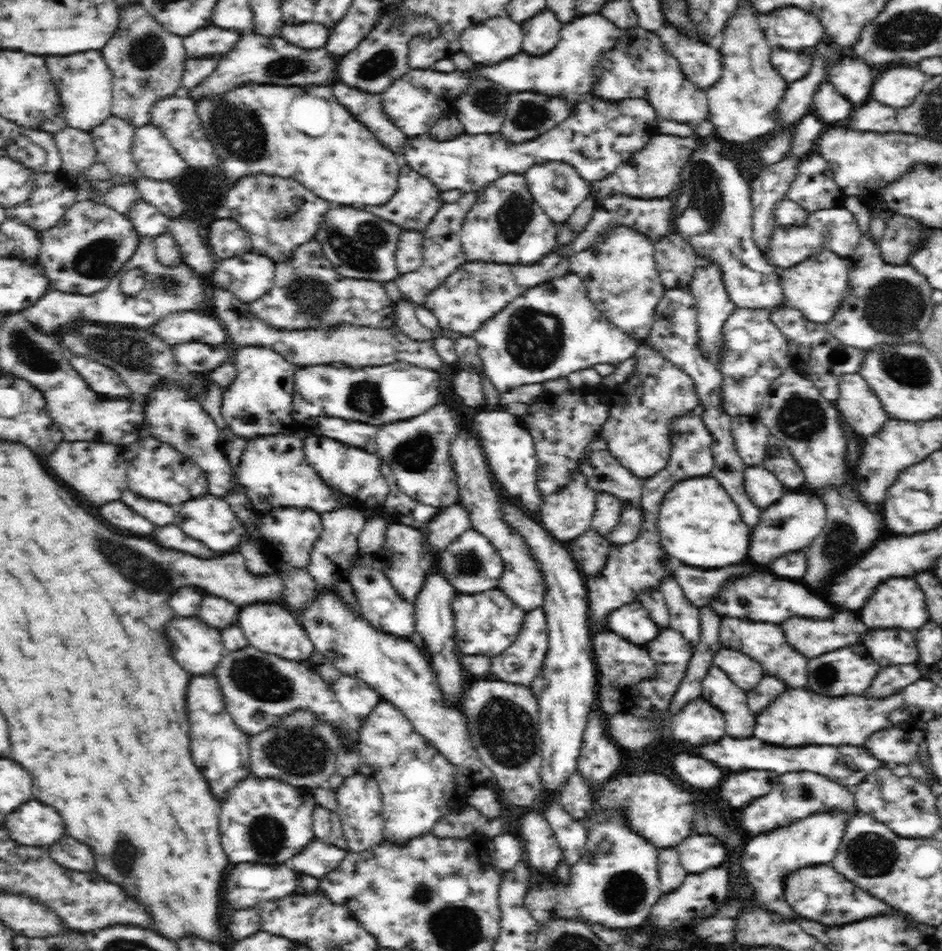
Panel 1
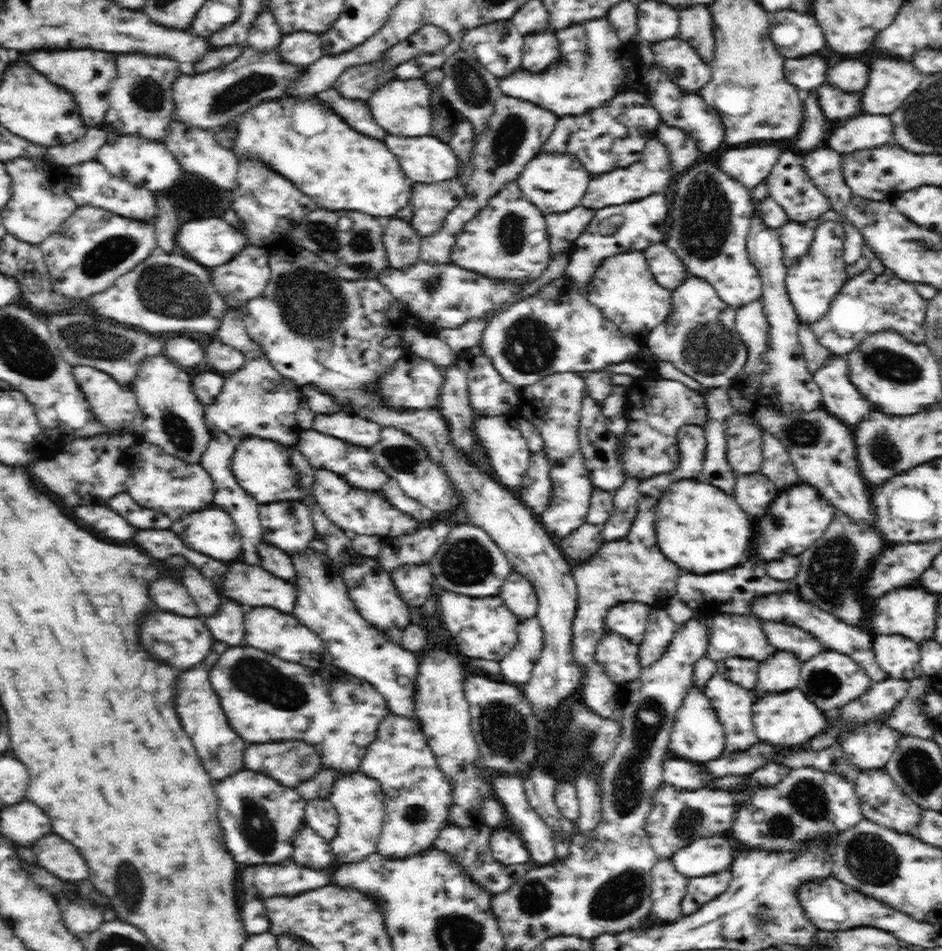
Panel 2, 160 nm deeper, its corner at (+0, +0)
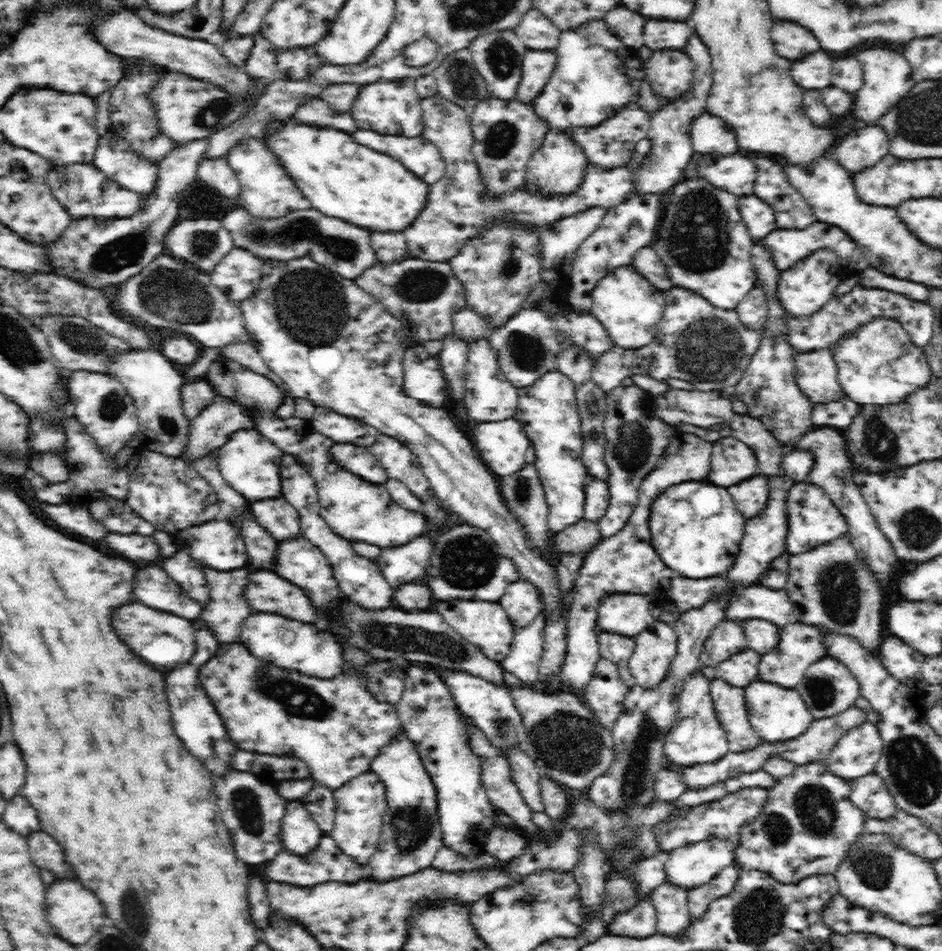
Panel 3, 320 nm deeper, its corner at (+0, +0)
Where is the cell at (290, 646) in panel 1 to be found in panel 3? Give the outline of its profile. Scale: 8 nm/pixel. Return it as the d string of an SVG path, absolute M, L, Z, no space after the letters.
M258 612L244 620L240 642L254 656L282 668L296 669L308 676L331 679L346 668L337 639L317 624Z

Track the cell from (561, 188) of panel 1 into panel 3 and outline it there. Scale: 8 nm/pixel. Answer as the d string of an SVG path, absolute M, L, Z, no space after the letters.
M553 130L547 135L547 139L544 140L527 165L524 187L528 191L536 192L542 196L556 196L557 198L570 196L582 186L584 176L587 175L589 168L588 158L580 146L573 143L572 139L562 132Z

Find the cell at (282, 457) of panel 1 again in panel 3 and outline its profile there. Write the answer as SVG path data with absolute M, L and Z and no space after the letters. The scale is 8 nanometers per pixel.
M238 430L218 449L218 468L224 480L248 500L283 498L280 461L284 452L258 430Z

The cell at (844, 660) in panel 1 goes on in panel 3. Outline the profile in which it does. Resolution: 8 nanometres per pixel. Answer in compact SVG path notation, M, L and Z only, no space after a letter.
M827 655L808 666L796 690L816 720L830 718L844 712L846 708L856 704L856 698L862 694L859 680L852 674L848 665Z

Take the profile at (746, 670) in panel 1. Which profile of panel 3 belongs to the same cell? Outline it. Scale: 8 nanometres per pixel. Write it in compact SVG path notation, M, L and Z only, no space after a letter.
M750 650L715 666L716 678L735 687L746 687L759 679L761 655Z

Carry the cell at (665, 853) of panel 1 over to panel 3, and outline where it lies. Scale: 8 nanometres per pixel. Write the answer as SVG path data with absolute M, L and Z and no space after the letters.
M662 881L647 894L650 904L654 905L657 918L657 932L676 935L692 920L687 905L688 889L678 884Z

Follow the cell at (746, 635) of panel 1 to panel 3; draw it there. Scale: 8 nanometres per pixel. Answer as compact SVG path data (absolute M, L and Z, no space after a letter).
M727 619L718 623L705 645L705 652L700 658L701 664L715 667L732 656L752 650L747 642L743 623Z

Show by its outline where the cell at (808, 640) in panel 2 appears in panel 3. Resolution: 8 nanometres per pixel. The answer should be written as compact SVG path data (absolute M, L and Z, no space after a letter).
M749 619L743 626L752 651L760 655L771 652L782 635L782 627L766 620Z

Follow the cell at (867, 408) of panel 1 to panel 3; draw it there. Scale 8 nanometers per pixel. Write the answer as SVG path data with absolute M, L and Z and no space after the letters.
M832 349L802 351L796 356L799 385L810 400L818 404L838 402L846 398L838 380L838 365Z

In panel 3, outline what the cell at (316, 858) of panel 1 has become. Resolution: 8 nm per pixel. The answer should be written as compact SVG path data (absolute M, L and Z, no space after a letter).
M300 800L291 801L280 834L285 851L298 857L310 855L317 850L322 836L323 832L303 807L303 803Z

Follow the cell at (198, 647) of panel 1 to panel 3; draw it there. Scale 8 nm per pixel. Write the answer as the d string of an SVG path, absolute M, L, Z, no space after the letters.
M144 604L120 608L120 612L116 612L116 628L120 632L120 638L128 642L136 652L154 636L168 634L186 644L186 656L192 658L196 654L194 624L190 620L168 612L156 612L154 608L148 608Z

